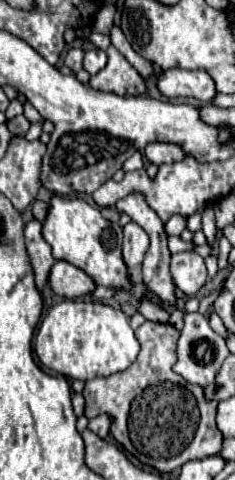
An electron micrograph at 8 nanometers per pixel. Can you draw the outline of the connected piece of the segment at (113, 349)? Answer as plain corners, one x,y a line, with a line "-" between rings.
65,300
55,304
43,318
35,336
35,352
47,368
71,380
87,382
129,368
139,354
139,342
129,326
129,316
121,310
101,302

